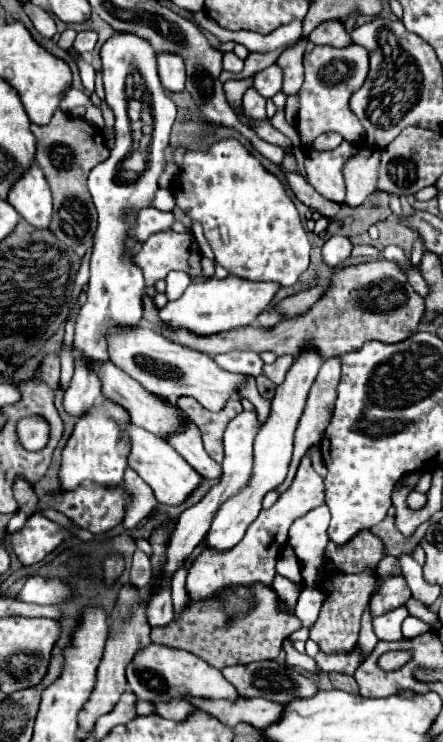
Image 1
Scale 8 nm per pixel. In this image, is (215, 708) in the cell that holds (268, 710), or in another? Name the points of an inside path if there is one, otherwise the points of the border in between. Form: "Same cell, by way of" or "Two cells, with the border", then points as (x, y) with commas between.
Same cell, by way of (267, 714)

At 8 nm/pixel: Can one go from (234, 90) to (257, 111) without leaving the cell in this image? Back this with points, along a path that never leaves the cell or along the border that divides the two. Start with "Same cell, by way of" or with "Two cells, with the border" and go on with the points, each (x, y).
Two cells, with the border (242, 111), (244, 95), (246, 94), (246, 91), (249, 88), (251, 88)

